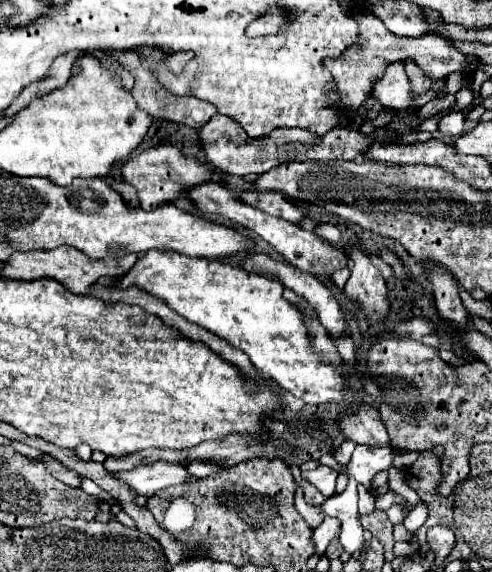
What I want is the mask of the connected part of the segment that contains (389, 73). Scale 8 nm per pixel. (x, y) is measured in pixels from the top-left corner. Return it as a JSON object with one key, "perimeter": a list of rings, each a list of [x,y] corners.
{"perimeter":[[[392,62],[386,68],[384,78],[376,84],[374,94],[376,94],[376,98],[380,98],[380,102],[386,108],[412,110],[412,108],[420,108],[426,102],[434,100],[434,94],[438,94],[438,88],[442,88],[442,86],[444,86],[444,80],[438,82],[430,92],[414,94],[412,86],[410,86],[410,78],[406,74],[406,64],[404,62]]]}

